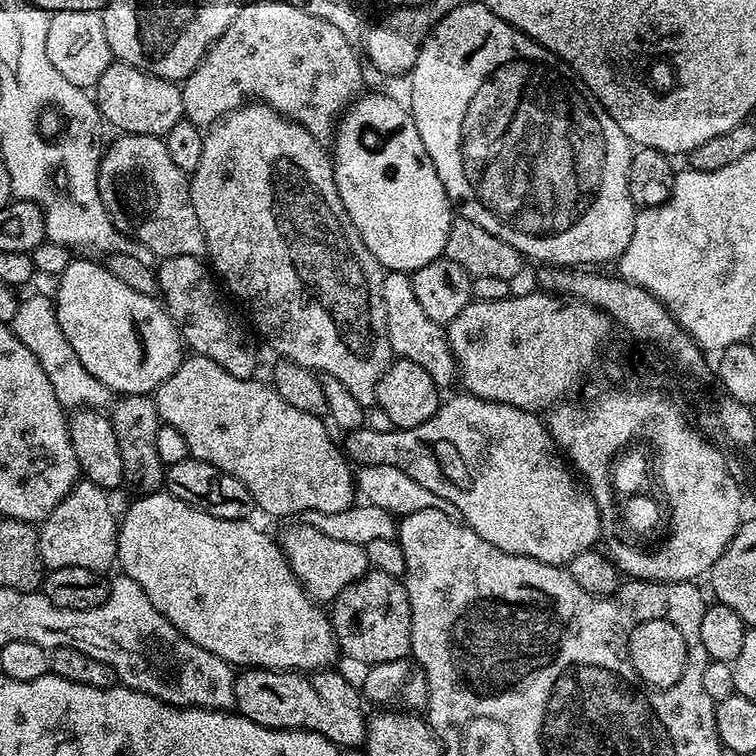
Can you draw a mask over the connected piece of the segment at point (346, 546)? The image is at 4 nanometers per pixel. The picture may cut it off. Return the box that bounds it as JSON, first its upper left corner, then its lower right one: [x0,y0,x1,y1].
[278,522,370,602]

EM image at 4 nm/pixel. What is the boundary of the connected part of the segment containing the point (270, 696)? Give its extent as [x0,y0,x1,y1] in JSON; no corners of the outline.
[234,668,368,749]

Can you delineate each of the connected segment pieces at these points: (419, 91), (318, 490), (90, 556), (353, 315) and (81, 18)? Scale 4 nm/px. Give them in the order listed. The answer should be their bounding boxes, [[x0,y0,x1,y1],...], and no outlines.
[[410,2,638,266],[154,354,358,518],[38,479,118,573],[188,102,394,409],[46,10,114,90]]

